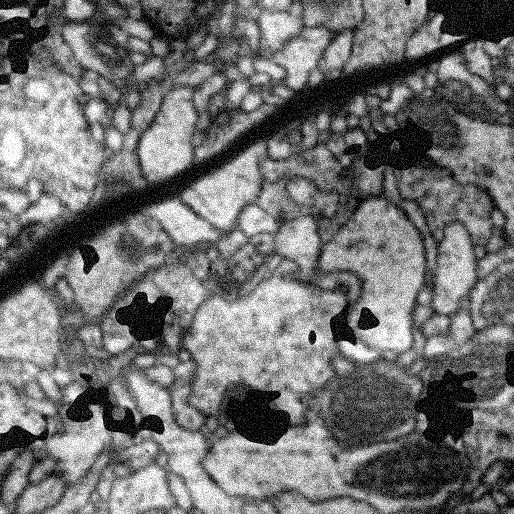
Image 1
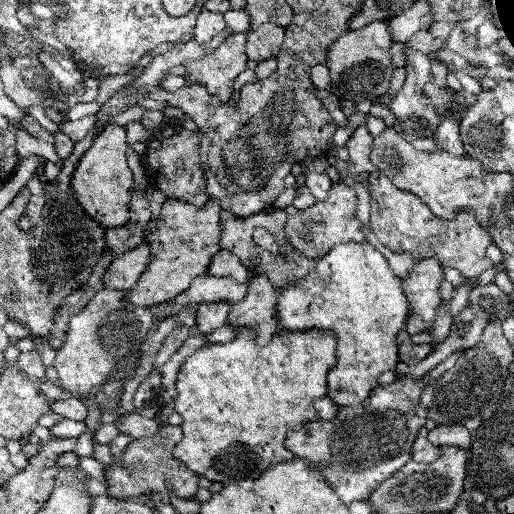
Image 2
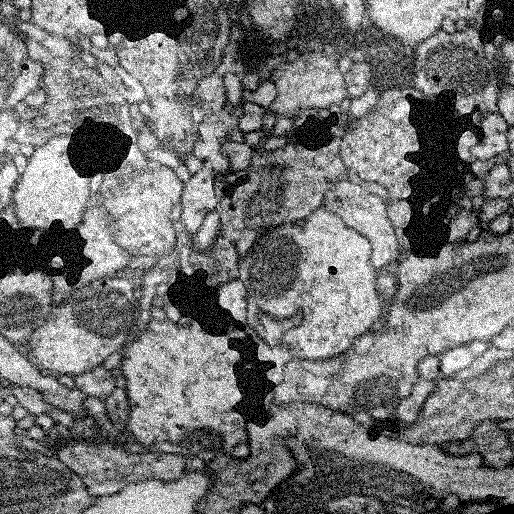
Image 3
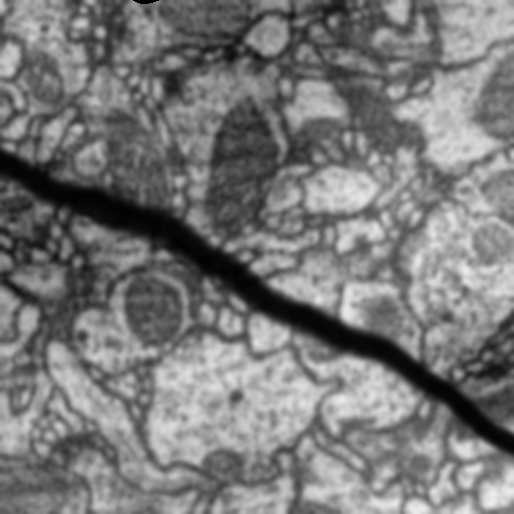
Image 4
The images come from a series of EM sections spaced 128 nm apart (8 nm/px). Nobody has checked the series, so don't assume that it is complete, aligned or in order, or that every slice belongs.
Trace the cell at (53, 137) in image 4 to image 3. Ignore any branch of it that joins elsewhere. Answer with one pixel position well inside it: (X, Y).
(30, 79)

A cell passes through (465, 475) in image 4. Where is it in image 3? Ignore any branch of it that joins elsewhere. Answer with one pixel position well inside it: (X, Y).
(492, 356)

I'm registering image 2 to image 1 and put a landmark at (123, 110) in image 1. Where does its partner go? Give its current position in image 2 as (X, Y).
(68, 141)

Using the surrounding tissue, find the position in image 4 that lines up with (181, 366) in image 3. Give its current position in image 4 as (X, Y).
(221, 380)

